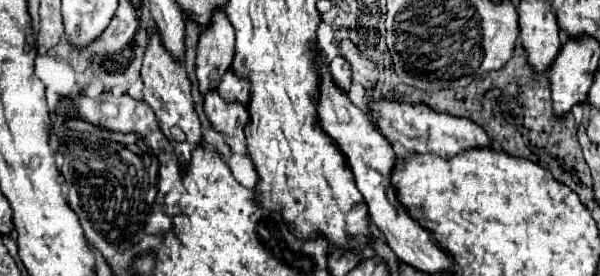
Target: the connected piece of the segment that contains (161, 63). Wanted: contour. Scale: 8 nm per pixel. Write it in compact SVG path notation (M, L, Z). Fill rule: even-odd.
M154 34L148 42L148 48L144 54L144 64L142 64L142 80L144 80L144 102L154 110L160 130L172 144L174 152L176 154L192 154L192 150L202 142L200 118L194 110L194 100L192 100L192 84L186 76L184 64L170 58L170 54L164 50L158 34ZM172 126L180 126L184 130L184 134L186 134L184 142L176 142L172 138L172 134L170 134Z

